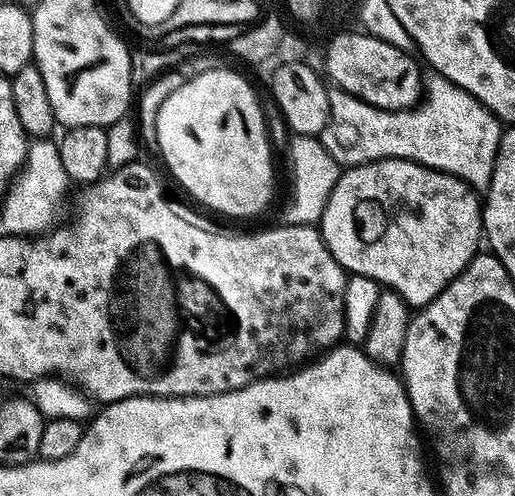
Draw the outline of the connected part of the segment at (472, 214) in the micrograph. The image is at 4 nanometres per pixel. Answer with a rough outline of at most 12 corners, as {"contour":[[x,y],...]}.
{"contour":[[406,159],[338,174],[327,249],[411,309],[483,243],[478,192]]}

